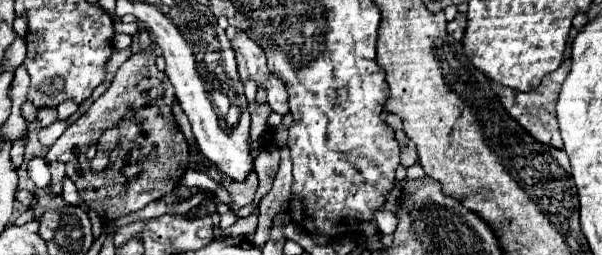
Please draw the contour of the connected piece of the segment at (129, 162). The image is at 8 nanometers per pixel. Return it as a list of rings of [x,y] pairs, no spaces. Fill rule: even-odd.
[[[150,44],[148,50],[132,54],[118,68],[112,86],[98,100],[94,100],[90,110],[76,124],[66,128],[66,132],[58,138],[58,142],[46,154],[46,160],[58,160],[58,162],[64,162],[68,166],[68,174],[74,174],[74,176],[68,176],[68,178],[76,184],[78,192],[82,192],[82,198],[84,198],[86,206],[92,208],[104,222],[114,222],[114,220],[118,220],[126,214],[132,214],[132,212],[144,208],[148,202],[160,200],[162,196],[170,194],[180,184],[180,180],[182,180],[182,176],[188,168],[190,150],[188,150],[188,142],[186,142],[182,130],[178,126],[168,126],[160,118],[160,112],[158,112],[162,108],[162,104],[168,104],[168,106],[174,104],[176,96],[174,96],[172,84],[168,82],[168,76],[156,68],[154,46],[156,44]],[[114,126],[120,130],[120,156],[104,172],[96,174],[96,172],[92,172],[90,162],[86,158],[88,146],[98,142],[100,134],[106,128],[114,128]]]

